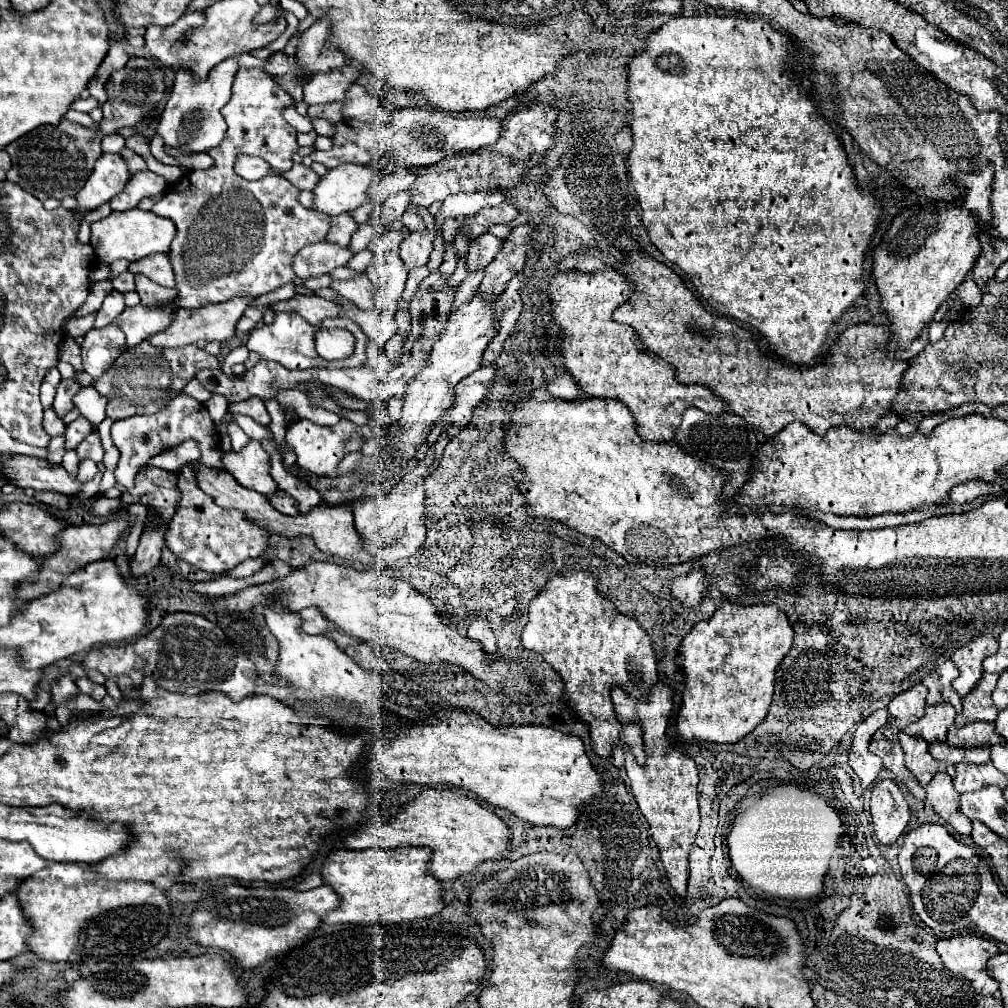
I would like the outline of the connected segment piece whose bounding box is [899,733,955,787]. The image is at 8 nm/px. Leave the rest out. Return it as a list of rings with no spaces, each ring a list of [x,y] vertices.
[[[899,733],[899,743],[905,755],[905,767],[917,777],[917,781],[925,787],[935,773],[955,773],[947,763],[935,763],[927,751],[927,743],[919,737]]]

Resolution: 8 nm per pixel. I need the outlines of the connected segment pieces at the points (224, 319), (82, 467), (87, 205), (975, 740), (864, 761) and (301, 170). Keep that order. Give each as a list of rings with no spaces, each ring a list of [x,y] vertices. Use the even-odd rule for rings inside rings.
[[[231,299],[227,303],[219,303],[219,305],[205,305],[199,309],[177,309],[173,313],[173,321],[167,329],[147,337],[147,341],[153,347],[161,347],[161,349],[169,349],[169,347],[183,347],[183,345],[193,345],[201,339],[205,341],[229,341],[231,337],[235,337],[235,323],[237,319],[243,315],[243,311],[249,307],[251,299]]]
[[[84,459],[79,462],[79,472],[77,479],[81,483],[85,483],[94,478],[96,473],[99,471],[96,463],[91,459]]]
[[[111,153],[101,155],[99,163],[95,163],[95,171],[91,179],[87,179],[83,189],[77,193],[75,213],[81,215],[101,207],[119,191],[123,191],[127,181],[129,181],[129,171],[125,161],[119,155],[111,155]]]
[[[967,723],[965,727],[953,725],[947,735],[947,743],[951,743],[951,747],[991,747],[1007,741],[995,733],[991,723]]]
[[[875,711],[875,715],[871,715],[871,719],[865,719],[855,729],[855,743],[851,745],[851,769],[855,773],[849,773],[849,777],[857,777],[855,781],[865,791],[875,783],[875,779],[879,777],[879,771],[883,767],[879,763],[879,757],[871,755],[869,741],[873,737],[873,733],[879,727],[883,727],[885,723],[887,723],[887,711]]]
[[[293,165],[289,171],[283,173],[283,177],[291,181],[297,189],[313,189],[315,181],[319,181],[319,175],[305,165]]]

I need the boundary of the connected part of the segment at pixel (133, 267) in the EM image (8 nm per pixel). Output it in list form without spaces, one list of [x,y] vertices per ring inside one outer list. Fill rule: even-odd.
[[[159,253],[159,255],[147,255],[145,259],[133,261],[129,265],[131,273],[141,273],[145,277],[149,277],[151,281],[163,285],[163,287],[175,287],[175,275],[171,269],[171,263],[167,259],[167,253]]]

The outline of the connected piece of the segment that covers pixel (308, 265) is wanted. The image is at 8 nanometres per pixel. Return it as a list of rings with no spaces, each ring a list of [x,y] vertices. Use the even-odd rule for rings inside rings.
[[[313,243],[299,249],[293,259],[293,271],[301,279],[327,275],[337,267],[343,267],[351,259],[347,247],[335,247],[333,243]]]

